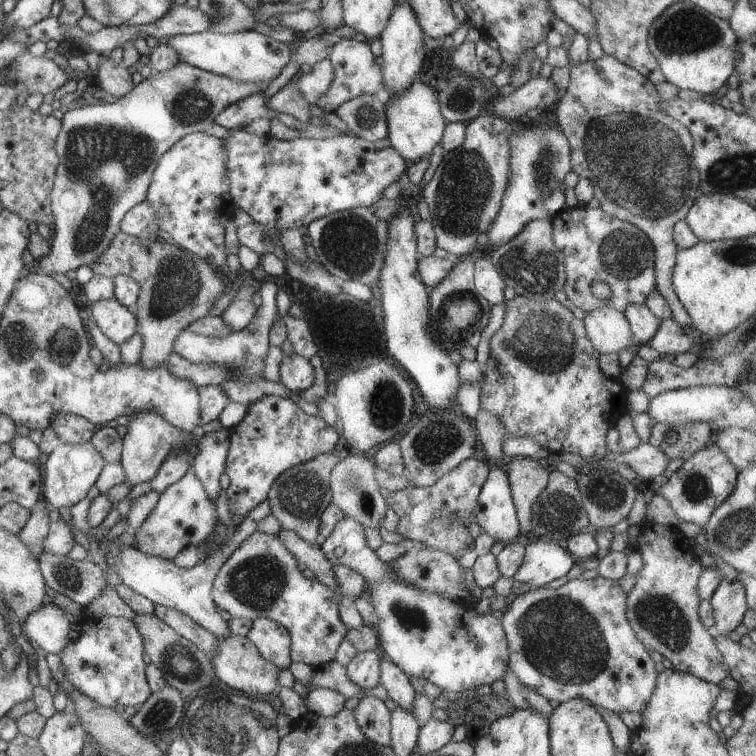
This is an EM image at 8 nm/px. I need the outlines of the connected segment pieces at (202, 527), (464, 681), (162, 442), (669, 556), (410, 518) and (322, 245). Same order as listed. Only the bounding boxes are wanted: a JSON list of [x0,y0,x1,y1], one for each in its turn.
[[133,468,218,560],[317,516,510,693],[119,411,203,485],[625,522,730,684],[384,457,490,556],[308,207,388,287]]

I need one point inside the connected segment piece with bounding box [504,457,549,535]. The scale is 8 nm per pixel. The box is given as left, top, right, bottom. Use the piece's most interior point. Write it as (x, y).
(527, 478)

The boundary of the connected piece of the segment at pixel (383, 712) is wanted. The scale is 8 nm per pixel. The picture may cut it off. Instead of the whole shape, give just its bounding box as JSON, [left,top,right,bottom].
[351,696,390,746]

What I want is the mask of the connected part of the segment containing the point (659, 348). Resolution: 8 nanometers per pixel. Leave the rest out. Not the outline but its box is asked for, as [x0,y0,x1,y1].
[646,319,700,357]

